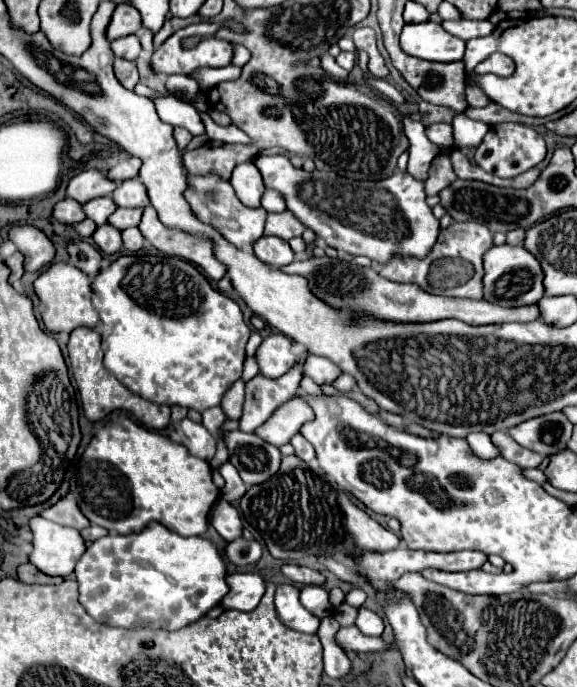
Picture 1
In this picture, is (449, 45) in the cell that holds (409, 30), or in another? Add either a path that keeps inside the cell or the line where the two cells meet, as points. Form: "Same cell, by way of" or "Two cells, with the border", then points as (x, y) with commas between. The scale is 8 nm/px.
Same cell, by way of (429, 43)

